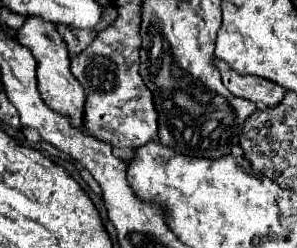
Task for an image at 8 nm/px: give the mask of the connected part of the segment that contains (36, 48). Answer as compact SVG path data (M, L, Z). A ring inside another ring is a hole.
M28 17L26 23L20 27L20 31L16 33L16 39L24 47L28 47L38 61L38 89L40 89L40 95L46 101L46 105L50 105L50 109L70 117L70 121L74 121L74 127L84 131L82 119L84 119L86 93L70 71L68 49L66 49L66 43L62 41L60 33L56 31L56 25L48 23L48 21L42 21L40 17Z

